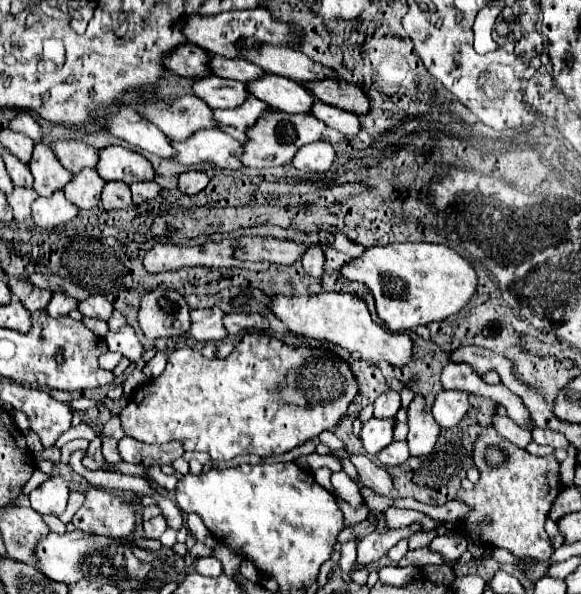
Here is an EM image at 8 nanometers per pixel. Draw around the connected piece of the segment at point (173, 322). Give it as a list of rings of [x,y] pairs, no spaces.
[[[173,290],[147,292],[141,300],[139,324],[149,340],[185,336],[191,328],[189,306],[185,298]]]

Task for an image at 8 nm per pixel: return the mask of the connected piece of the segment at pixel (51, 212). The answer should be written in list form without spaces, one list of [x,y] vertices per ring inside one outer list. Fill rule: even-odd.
[[[55,192],[51,198],[37,198],[33,202],[33,220],[37,226],[45,228],[45,230],[53,230],[53,228],[61,228],[63,224],[71,222],[77,218],[79,208],[75,204],[71,204],[69,200],[65,200],[63,192]]]

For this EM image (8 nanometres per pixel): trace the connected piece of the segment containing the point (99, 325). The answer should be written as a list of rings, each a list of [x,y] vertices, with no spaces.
[[[83,318],[83,324],[91,330],[91,332],[95,332],[95,334],[99,334],[99,336],[105,336],[107,332],[109,332],[109,328],[107,328],[107,322],[103,322],[103,320],[93,320],[93,318]]]

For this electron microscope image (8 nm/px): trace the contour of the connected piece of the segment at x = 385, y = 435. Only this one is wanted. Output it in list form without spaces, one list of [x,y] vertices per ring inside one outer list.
[[[377,418],[367,420],[361,428],[359,438],[361,438],[367,454],[375,456],[387,444],[393,442],[393,420],[377,420]]]

